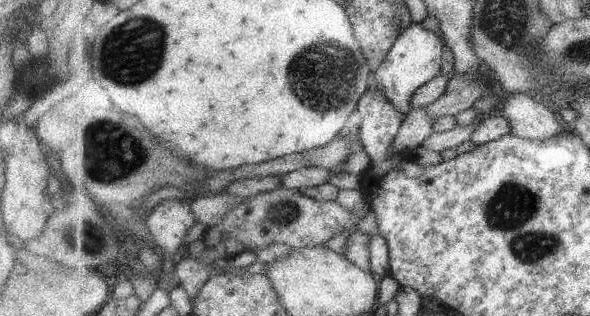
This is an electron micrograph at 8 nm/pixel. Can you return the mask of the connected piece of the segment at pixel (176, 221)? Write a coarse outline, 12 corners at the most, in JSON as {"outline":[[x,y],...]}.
{"outline":[[163,200],[147,234],[174,257],[197,221],[190,200]]}

